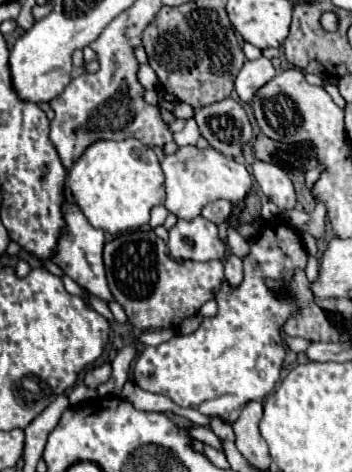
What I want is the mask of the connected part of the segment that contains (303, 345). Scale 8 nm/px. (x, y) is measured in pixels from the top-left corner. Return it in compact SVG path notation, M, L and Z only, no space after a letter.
M288 335L284 336L284 341L287 347L296 354L305 352L310 345L308 340L299 337L289 337Z

